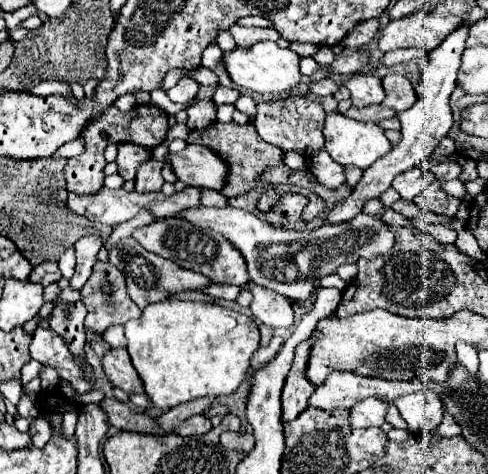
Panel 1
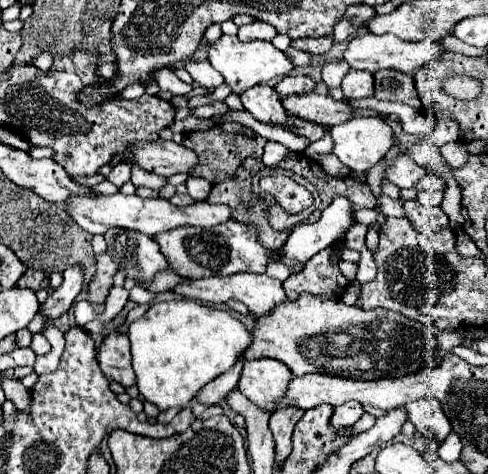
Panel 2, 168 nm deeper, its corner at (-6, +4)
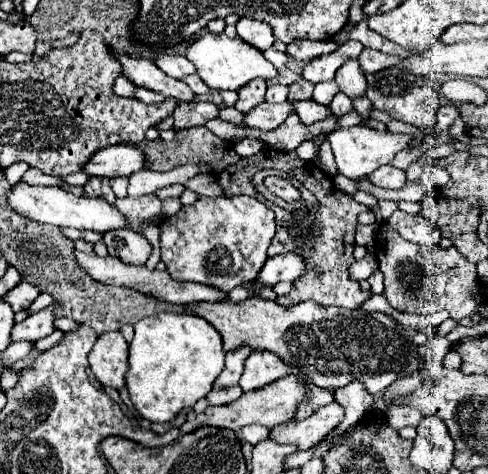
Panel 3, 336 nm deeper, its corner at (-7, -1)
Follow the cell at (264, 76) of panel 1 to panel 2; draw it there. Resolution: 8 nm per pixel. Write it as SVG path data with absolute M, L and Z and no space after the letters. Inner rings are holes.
M222 35L216 43L210 43L206 57L212 63L212 67L224 77L224 81L232 87L234 93L242 93L244 89L250 89L254 85L272 85L276 83L276 79L286 77L294 69L288 57L282 51L278 51L272 43L268 41L242 43L238 37L230 35Z

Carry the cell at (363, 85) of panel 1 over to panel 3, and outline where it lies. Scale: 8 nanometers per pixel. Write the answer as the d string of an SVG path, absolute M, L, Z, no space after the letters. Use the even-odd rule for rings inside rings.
M349 60L349 62L345 62L345 64L337 70L335 82L339 84L341 92L347 94L351 100L353 100L353 98L359 98L359 96L365 96L367 80L365 80L365 74L361 72L357 60Z

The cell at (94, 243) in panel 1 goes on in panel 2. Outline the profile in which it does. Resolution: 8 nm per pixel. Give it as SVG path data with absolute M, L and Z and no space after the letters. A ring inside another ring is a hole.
M68 267L62 285L56 291L52 291L52 295L40 305L42 315L48 321L62 317L72 307L80 291L82 291L82 267Z

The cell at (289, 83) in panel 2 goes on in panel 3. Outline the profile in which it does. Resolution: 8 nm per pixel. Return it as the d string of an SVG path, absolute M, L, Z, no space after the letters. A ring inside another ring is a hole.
M281 84L269 86L269 88L267 88L267 94L265 94L265 100L277 104L277 102L287 100L287 94L289 94L289 86L281 86Z

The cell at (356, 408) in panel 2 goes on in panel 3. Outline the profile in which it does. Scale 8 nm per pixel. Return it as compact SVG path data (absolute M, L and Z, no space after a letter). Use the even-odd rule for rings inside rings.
M331 402L319 408L319 412L315 412L303 422L289 420L287 424L271 428L271 438L277 442L291 442L299 446L299 450L309 450L311 446L325 440L341 422L343 422L343 406Z

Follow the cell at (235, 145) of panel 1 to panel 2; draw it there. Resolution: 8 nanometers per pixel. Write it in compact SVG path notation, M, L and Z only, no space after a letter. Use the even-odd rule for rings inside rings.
M220 123L208 131L186 133L182 139L182 145L198 155L198 167L194 167L194 173L190 173L190 175L202 177L214 185L226 177L232 177L236 173L238 165L246 157L262 157L262 149L266 145L266 139L256 135L252 129L248 129L240 123Z

